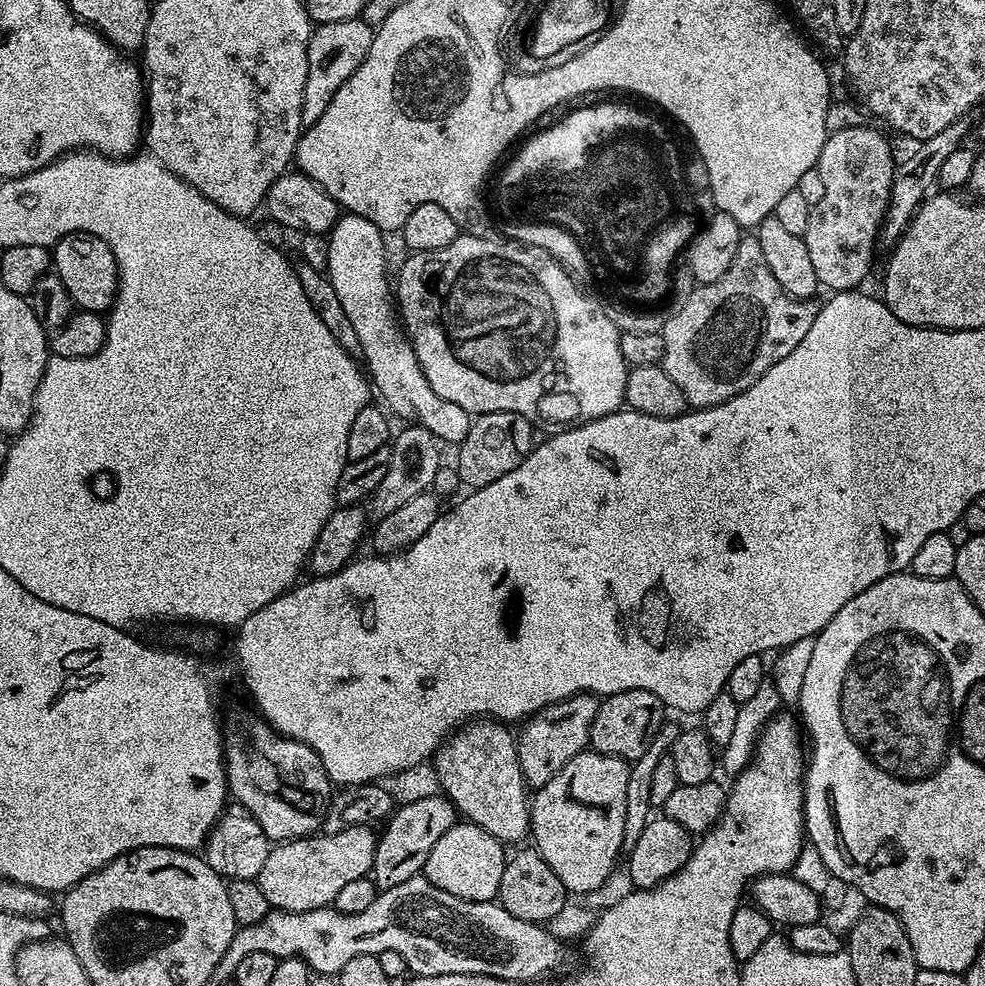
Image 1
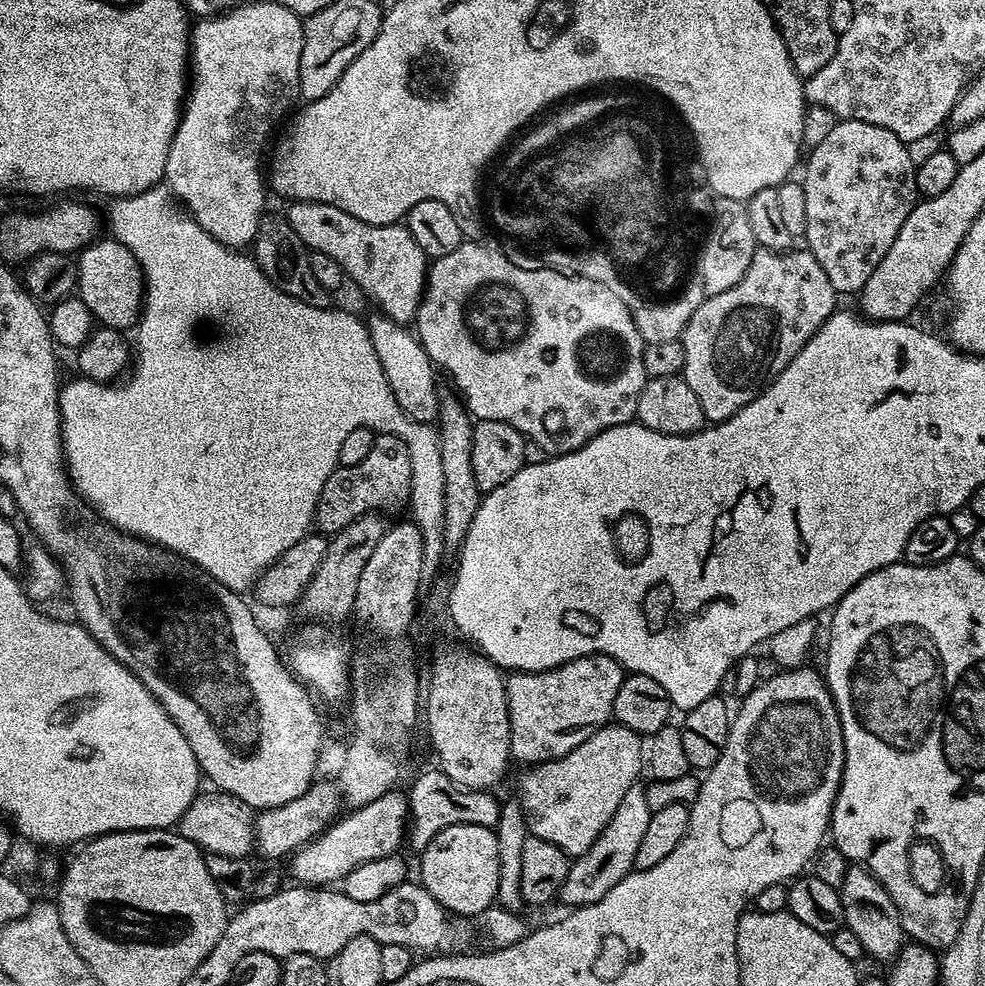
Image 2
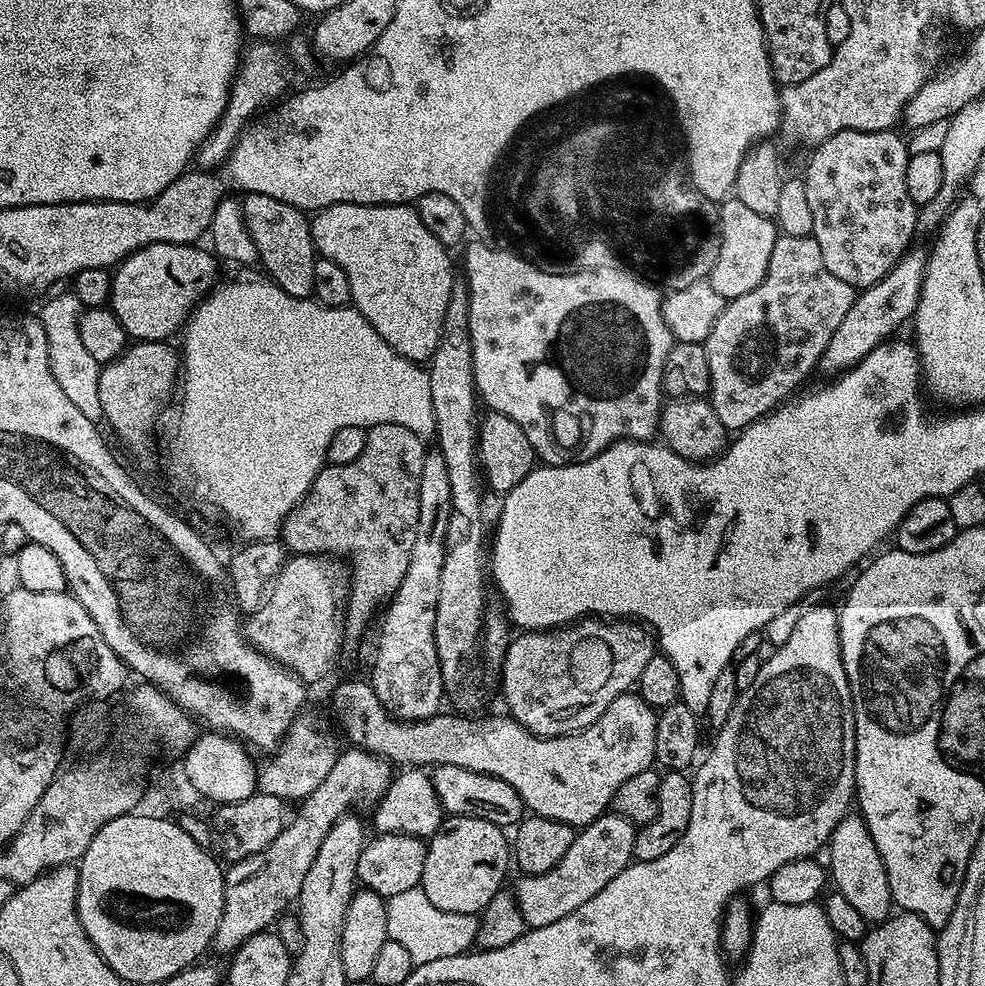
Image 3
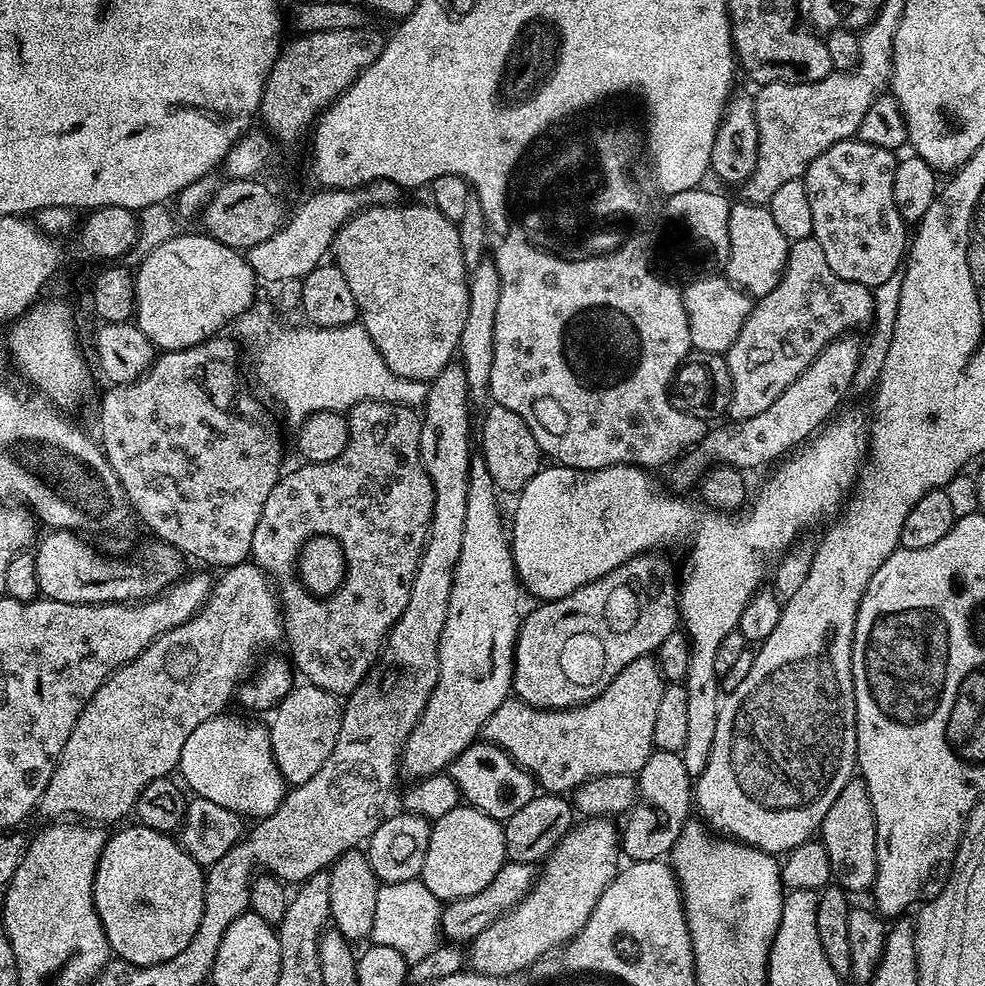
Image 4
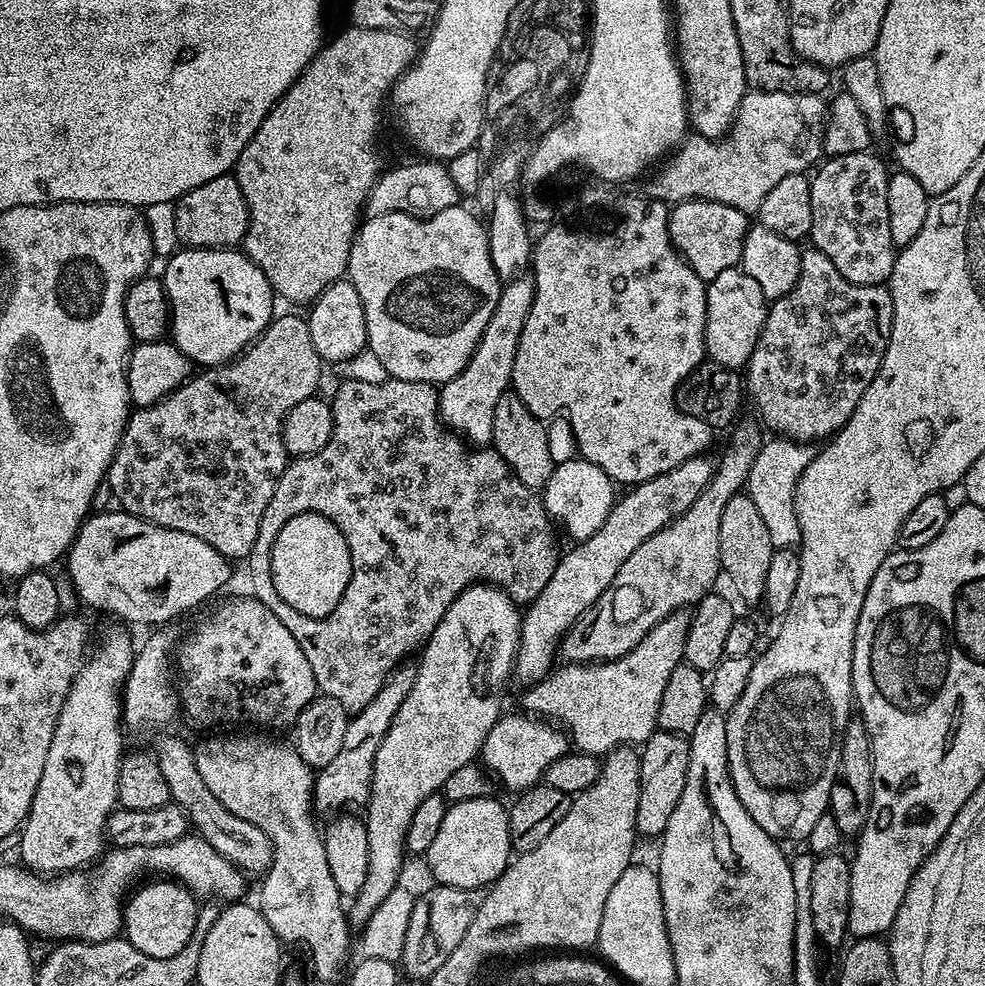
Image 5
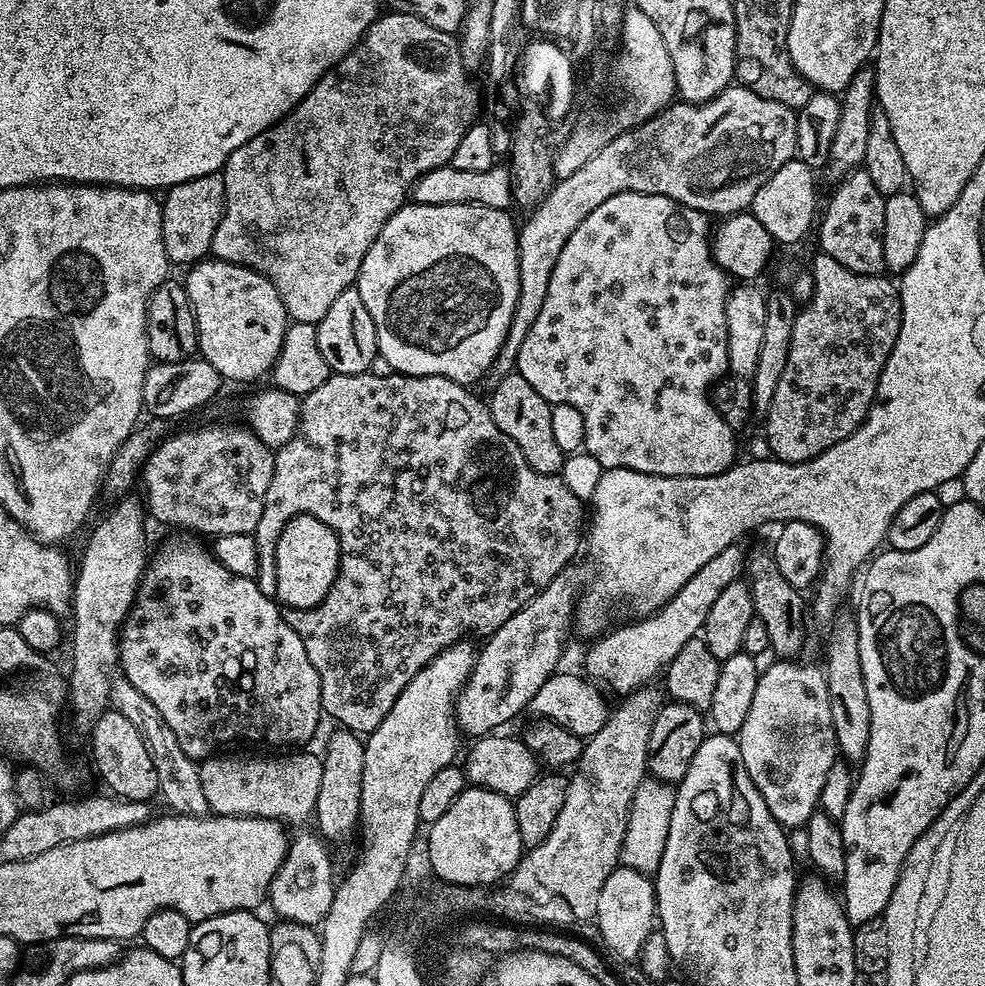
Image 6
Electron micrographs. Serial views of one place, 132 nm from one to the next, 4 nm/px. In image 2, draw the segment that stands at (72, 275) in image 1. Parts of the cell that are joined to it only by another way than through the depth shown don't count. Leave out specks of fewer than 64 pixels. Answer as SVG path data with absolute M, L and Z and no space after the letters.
M115 238L104 239L97 239L78 253L78 295L103 327L128 330L139 321L144 307L144 271L123 242Z

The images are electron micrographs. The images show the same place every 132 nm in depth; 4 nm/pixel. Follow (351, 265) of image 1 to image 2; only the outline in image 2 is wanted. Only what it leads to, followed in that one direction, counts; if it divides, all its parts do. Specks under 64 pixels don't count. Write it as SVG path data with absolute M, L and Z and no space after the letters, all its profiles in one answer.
M375 315L367 317L366 320L370 342L374 342L374 354L378 354L378 362L382 362L386 382L390 382L394 398L398 398L398 406L402 406L402 410L411 420L432 424L439 417L442 399L441 393L436 393L437 369L421 346L420 338L415 331L394 322L389 316Z

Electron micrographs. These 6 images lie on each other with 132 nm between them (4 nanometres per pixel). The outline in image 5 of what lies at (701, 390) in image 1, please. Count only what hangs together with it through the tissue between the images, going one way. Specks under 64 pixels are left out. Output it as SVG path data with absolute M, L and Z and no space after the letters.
M811 246L805 247L800 253L798 282L787 294L769 303L758 346L746 365L746 392L756 403L755 415L759 423L769 433L790 440L817 442L835 436L846 426L858 402L862 402L866 386L874 382L874 374L878 374L882 366L893 318L892 294L887 287L850 282L838 274L834 262L830 262L826 254Z

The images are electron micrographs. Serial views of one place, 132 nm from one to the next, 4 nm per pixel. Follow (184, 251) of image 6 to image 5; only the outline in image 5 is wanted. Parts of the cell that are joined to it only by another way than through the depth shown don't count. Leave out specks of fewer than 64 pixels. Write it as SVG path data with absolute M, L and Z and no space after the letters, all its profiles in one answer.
M225 174L194 186L185 196L175 201L176 213L172 224L181 245L189 248L232 248L239 245L248 229L246 198L238 186L235 175Z

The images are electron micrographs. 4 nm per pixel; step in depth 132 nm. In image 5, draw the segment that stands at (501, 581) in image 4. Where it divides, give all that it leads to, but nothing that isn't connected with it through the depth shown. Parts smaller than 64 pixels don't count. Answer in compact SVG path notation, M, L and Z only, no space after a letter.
M472 584L462 590L462 594L458 594L450 610L442 614L442 622L434 626L427 644L423 645L419 653L420 664L415 665L414 686L410 694L406 694L406 702L398 706L398 714L394 714L394 722L390 730L386 730L386 738L382 738L374 758L372 792L366 805L368 813L362 816L366 838L370 842L370 864L366 870L366 882L362 882L362 890L358 890L358 894L350 900L350 920L353 925L363 926L370 914L382 906L386 894L390 894L390 890L401 883L400 867L406 857L406 830L410 830L410 818L414 818L414 810L418 810L418 805L426 798L437 795L454 770L473 763L479 757L480 748L486 742L486 734L490 734L494 722L500 719L500 691L508 676L510 680L514 672L521 615L521 609L495 584Z

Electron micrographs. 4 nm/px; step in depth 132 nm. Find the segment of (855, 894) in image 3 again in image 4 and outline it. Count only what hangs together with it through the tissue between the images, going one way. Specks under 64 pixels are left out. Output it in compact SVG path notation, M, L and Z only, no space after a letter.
M853 778L842 786L838 798L826 810L826 818L818 833L826 854L830 854L832 880L849 894L867 893L876 881L878 854L876 853L876 819L870 802L870 790L862 778Z

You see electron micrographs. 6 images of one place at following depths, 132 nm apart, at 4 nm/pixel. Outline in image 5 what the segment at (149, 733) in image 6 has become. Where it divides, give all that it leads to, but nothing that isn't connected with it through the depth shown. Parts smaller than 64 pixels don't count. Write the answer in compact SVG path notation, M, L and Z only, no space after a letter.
M164 736L156 744L154 755L158 762L158 770L162 770L162 778L166 778L166 786L170 786L171 803L182 806L188 816L188 823L195 835L201 836L218 854L230 861L235 868L249 877L263 877L274 859L272 839L258 826L246 822L246 818L238 818L238 814L230 814L213 792L202 782L202 774L198 774L196 754L193 745L179 740L176 736Z

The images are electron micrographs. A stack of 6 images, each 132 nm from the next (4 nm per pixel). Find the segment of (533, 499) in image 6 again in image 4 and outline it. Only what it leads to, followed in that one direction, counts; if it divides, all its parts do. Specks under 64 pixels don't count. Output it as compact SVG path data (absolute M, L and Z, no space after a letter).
M364 400L356 404L347 413L348 425L350 426L350 442L346 444L346 450L334 458L334 462L322 462L321 464L301 463L301 468L296 468L293 472L285 471L280 477L280 481L270 490L270 498L266 498L266 506L262 506L262 518L258 518L258 526L254 526L254 542L252 543L251 563L256 564L262 571L268 573L269 577L277 581L284 580L294 572L294 554L302 552L307 528L318 528L314 530L326 530L340 544L345 558L344 581L335 593L327 598L307 598L308 600L284 600L282 604L282 615L284 617L284 633L286 644L292 650L290 655L291 663L295 671L304 675L303 679L307 683L322 690L330 691L333 695L344 698L352 692L360 683L368 677L368 672L374 667L376 661L380 659L384 641L387 640L392 627L402 618L402 610L406 610L406 602L410 602L410 588L416 577L416 571L420 565L420 555L424 553L424 546L428 543L428 528L432 525L432 511L434 510L434 490L430 478L424 469L424 463L420 457L420 421L421 413L415 408L407 408L404 404L391 404L381 400Z

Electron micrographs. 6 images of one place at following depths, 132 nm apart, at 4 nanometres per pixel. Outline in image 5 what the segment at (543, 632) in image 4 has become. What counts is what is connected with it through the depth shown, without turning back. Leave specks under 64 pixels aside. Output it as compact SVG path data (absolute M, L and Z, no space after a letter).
M755 419L743 420L731 429L732 437L724 448L720 464L718 460L706 490L698 494L694 506L646 538L646 542L642 542L642 546L638 546L638 550L622 562L622 570L614 574L614 582L610 582L602 598L587 608L576 619L576 625L564 635L558 652L565 661L590 664L617 660L619 656L634 650L634 646L638 646L638 642L642 642L646 633L654 630L662 618L671 612L695 606L702 597L713 591L715 584L712 583L722 576L718 550L722 510L730 498L745 491L750 468L766 441L765 433Z

